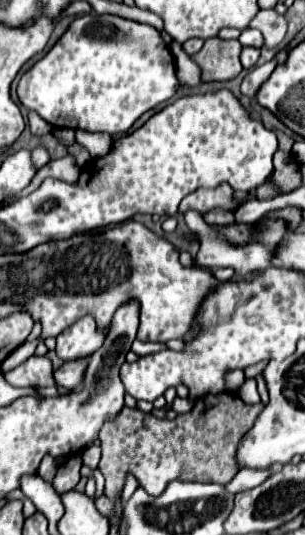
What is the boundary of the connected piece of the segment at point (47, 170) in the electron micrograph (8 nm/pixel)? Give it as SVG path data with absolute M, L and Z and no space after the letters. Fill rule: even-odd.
M71 155L63 157L63 159L57 163L57 167L55 167L55 159L49 161L47 165L43 165L43 167L35 173L35 177L33 177L33 181L31 181L31 185L29 185L29 189L25 189L25 193L21 193L21 197L25 197L25 195L29 195L31 191L35 191L35 189L43 183L43 179L47 179L47 177L61 179L61 181L67 181L67 183L75 183L75 181L79 179L79 167L75 165L75 159L73 159Z

